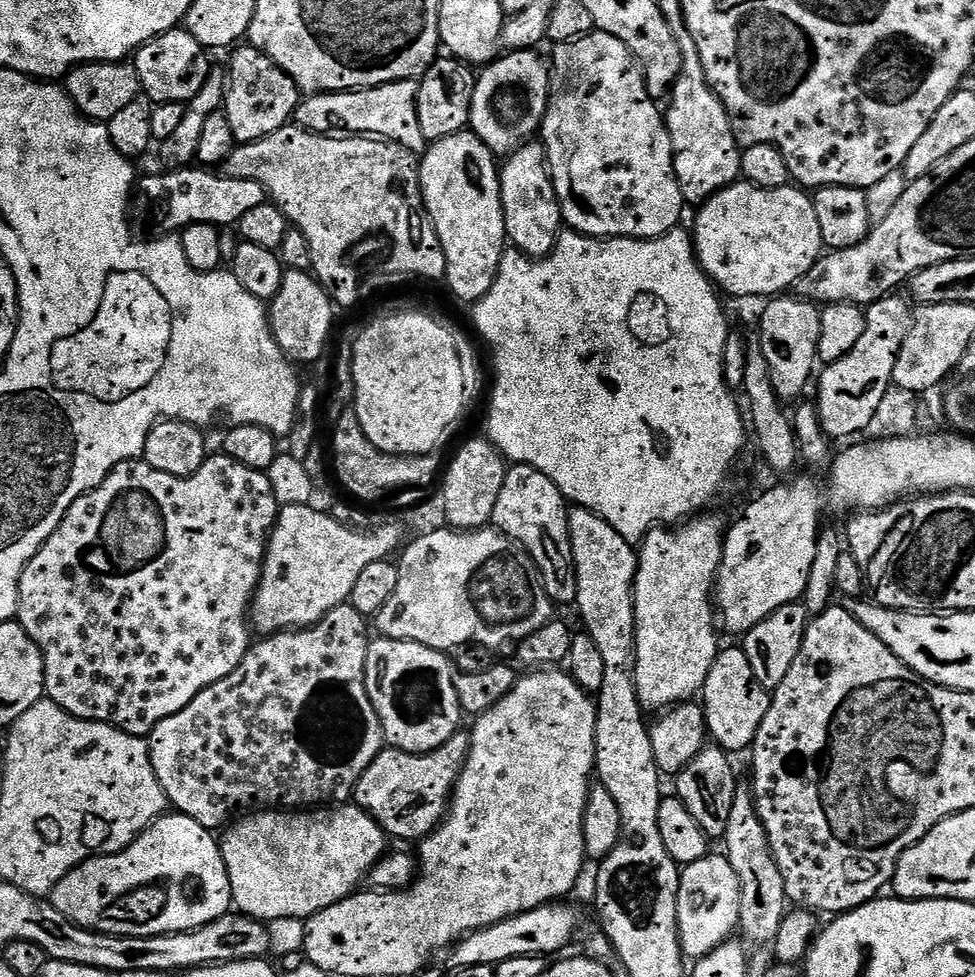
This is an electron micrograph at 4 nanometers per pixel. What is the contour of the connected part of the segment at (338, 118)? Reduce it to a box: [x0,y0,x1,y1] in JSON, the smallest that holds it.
[295,80,426,154]

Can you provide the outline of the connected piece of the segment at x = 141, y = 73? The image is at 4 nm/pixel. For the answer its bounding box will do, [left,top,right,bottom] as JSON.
[134,26,210,105]

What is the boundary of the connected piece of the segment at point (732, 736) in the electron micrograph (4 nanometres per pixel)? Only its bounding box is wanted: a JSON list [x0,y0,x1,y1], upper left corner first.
[702,647,772,754]

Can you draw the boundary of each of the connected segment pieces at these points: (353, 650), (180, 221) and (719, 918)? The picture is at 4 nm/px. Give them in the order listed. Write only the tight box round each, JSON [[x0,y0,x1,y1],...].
[[146,602,386,830],[138,166,266,234],[678,854,740,961]]

